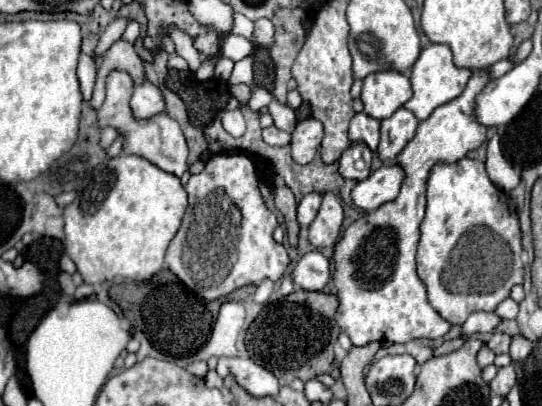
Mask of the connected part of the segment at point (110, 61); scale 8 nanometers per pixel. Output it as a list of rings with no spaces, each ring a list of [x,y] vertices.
[[[118,40],[110,46],[110,50],[104,54],[102,64],[98,68],[98,80],[96,80],[96,88],[94,88],[94,96],[88,102],[94,110],[98,110],[104,102],[104,86],[106,86],[106,78],[112,70],[122,70],[128,72],[134,82],[142,82],[144,80],[144,66],[140,56],[136,54],[134,46],[128,40]]]

